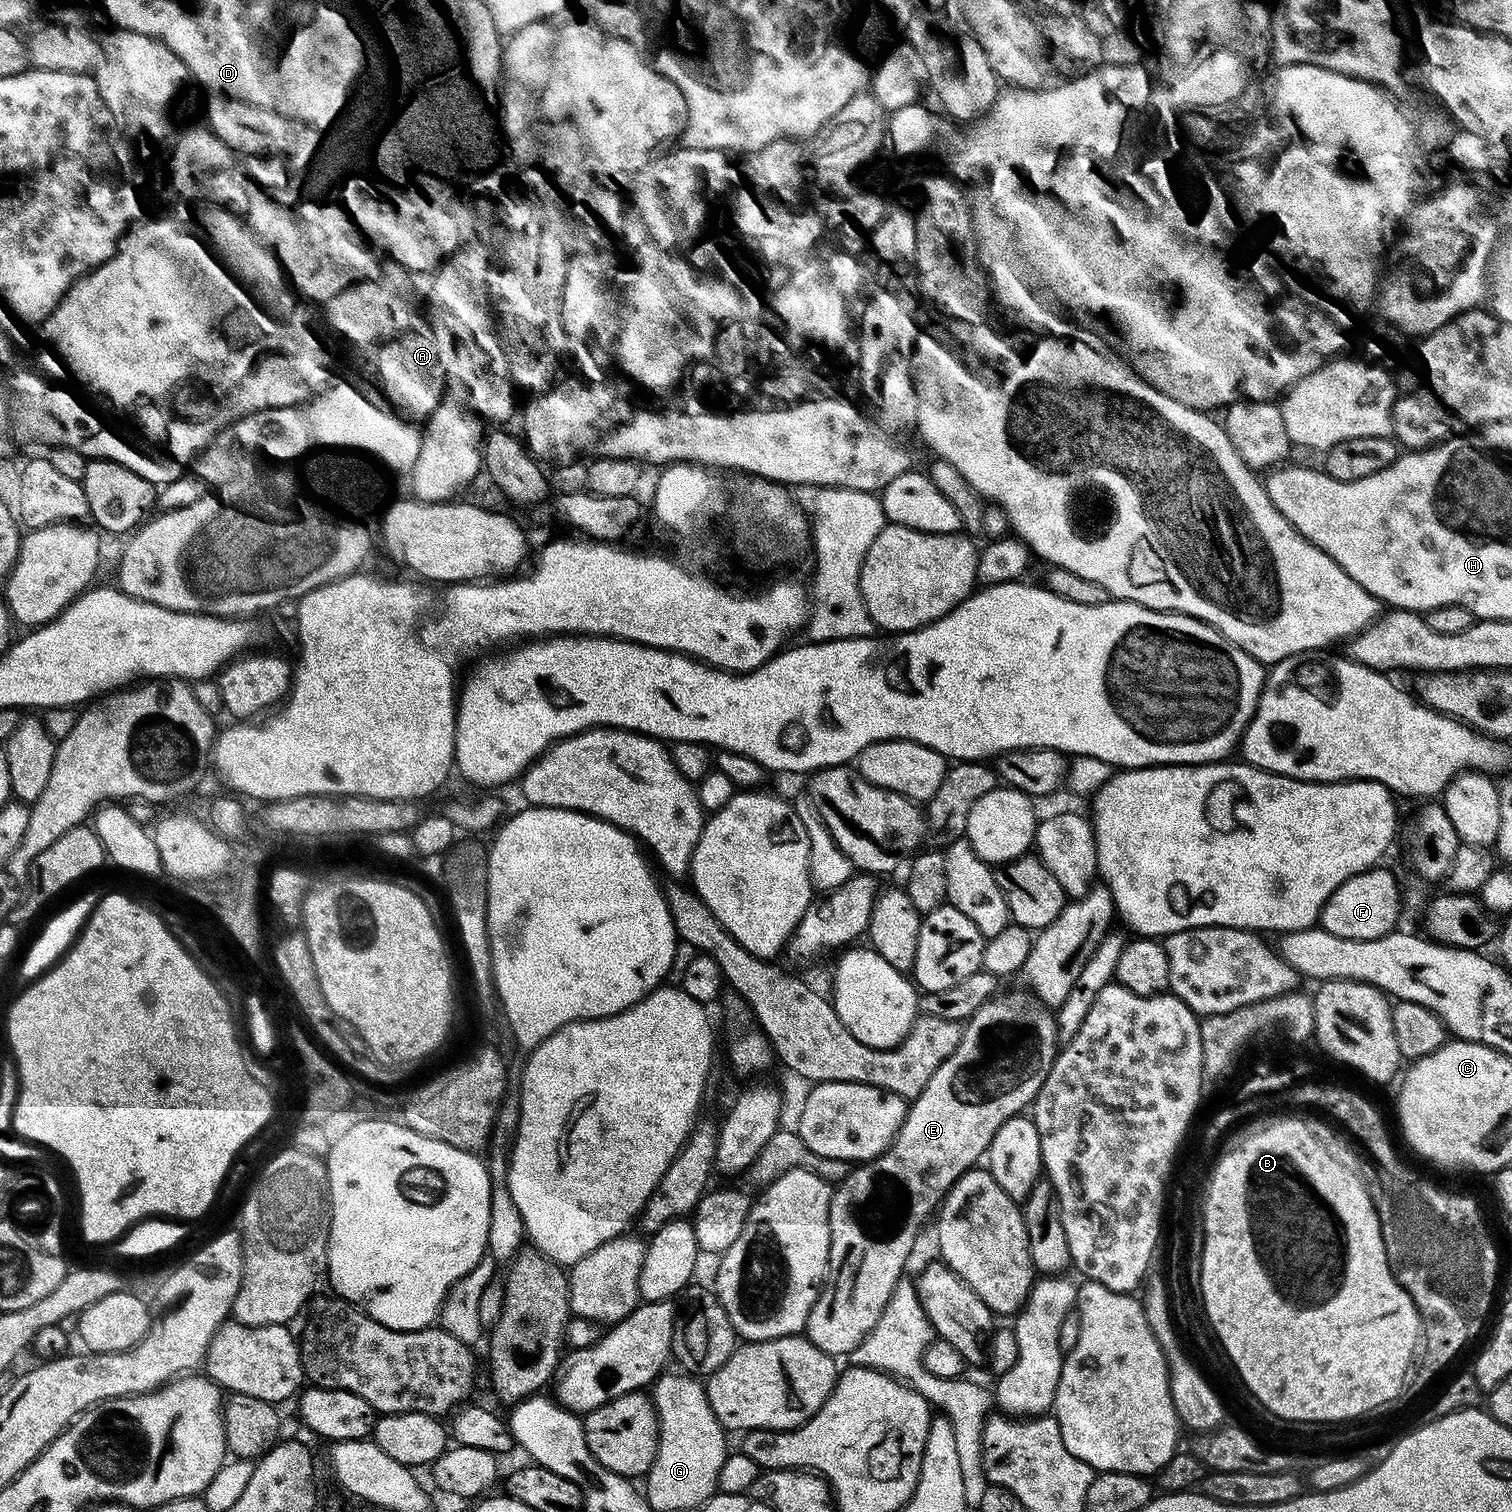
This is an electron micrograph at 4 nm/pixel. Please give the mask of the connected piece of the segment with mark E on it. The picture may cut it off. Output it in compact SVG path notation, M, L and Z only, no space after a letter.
M1027 991L1024 992L1016 992L1013 996L997 995L995 998L987 1000L967 1020L963 1025L964 1033L958 1042L958 1050L954 1050L954 1054L950 1054L950 1058L946 1058L946 1062L942 1062L942 1066L938 1066L938 1070L934 1070L934 1078L930 1078L930 1082L926 1082L926 1090L922 1090L922 1094L918 1094L915 1100L911 1101L904 1122L898 1130L898 1134L892 1139L891 1146L882 1155L853 1167L849 1171L848 1177L835 1185L830 1202L830 1214L828 1215L828 1221L830 1222L828 1271L824 1277L824 1287L820 1289L820 1296L810 1310L810 1318L806 1329L808 1340L814 1342L814 1346L818 1346L818 1350L822 1350L834 1358L851 1357L852 1351L867 1338L870 1330L874 1330L878 1318L882 1318L882 1310L886 1310L886 1302L890 1302L897 1284L905 1275L904 1267L907 1266L908 1259L912 1256L912 1247L916 1244L916 1235L919 1234L920 1227L928 1219L928 1223L933 1219L934 1213L944 1203L948 1191L954 1186L954 1182L958 1182L958 1178L963 1172L967 1172L969 1168L977 1167L981 1163L994 1134L998 1134L998 1126L1002 1126L1002 1122L1006 1122L1012 1116L1021 1115L1035 1100L1038 1090L1042 1090L1042 1082L1046 1082L1046 1074L1050 1070L1050 1066L1056 1061L1058 1051L1056 1018L1035 996Z

